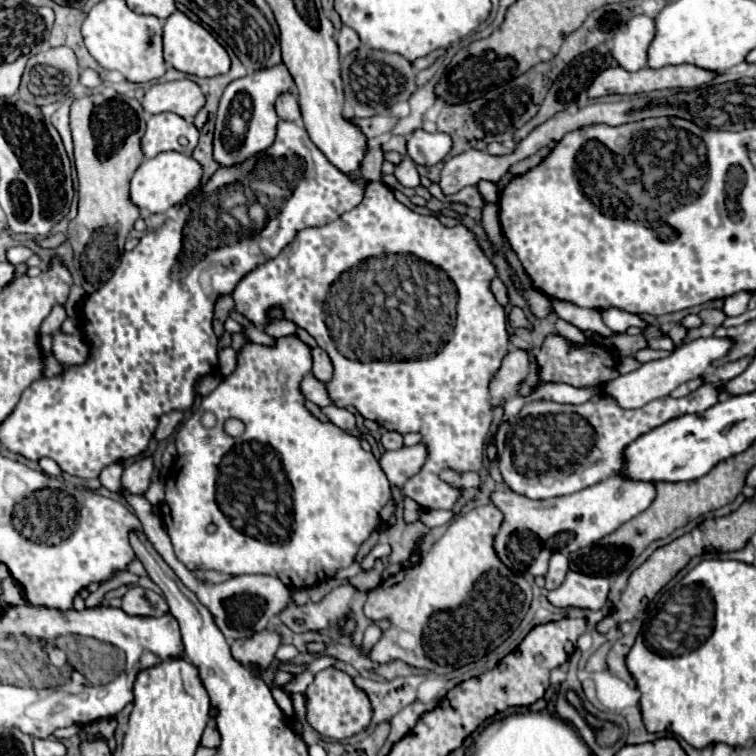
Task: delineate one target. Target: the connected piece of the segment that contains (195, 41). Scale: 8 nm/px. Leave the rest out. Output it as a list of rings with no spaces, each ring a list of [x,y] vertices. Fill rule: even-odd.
[[[176,10],[170,18],[166,18],[162,42],[164,42],[164,60],[180,72],[194,74],[200,78],[210,78],[210,76],[226,74],[230,70],[230,56],[224,50],[224,46],[204,26],[190,20],[180,10]]]

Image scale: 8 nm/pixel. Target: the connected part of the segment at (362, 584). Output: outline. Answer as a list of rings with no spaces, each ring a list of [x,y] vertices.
[[[376,560],[376,564],[370,570],[360,570],[354,578],[350,578],[348,582],[352,586],[356,586],[360,592],[370,592],[372,588],[376,588],[380,584],[380,574],[384,570],[382,560]]]

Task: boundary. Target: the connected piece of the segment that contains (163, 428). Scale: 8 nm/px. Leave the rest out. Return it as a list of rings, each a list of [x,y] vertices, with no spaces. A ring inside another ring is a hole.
[[[170,412],[170,414],[164,414],[158,422],[158,428],[156,428],[156,440],[166,440],[178,426],[180,422],[184,420],[184,414],[182,412]]]

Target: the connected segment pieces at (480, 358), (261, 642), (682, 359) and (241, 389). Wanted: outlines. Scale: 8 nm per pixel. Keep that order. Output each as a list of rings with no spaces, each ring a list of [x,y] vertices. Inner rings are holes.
[[[368,182],[364,200],[356,208],[344,212],[340,220],[334,220],[324,228],[306,228],[304,232],[298,232],[296,240],[288,244],[288,248],[284,248],[284,252],[280,252],[276,260],[268,260],[268,264],[262,264],[260,268],[256,268],[256,272],[244,276],[244,280],[236,286],[232,298],[236,302],[236,312],[240,312],[256,328],[270,324],[272,322],[270,314],[274,308],[278,308],[282,310],[284,320],[290,320],[298,328],[304,328],[316,340],[316,344],[328,354],[334,368],[332,378],[326,382],[326,390],[334,406],[338,408],[354,406],[362,414],[362,418],[376,420],[378,426],[394,430],[402,436],[410,432],[420,434],[422,444],[426,446],[428,452],[426,462],[416,476],[406,480],[406,484],[402,486],[402,494],[412,498],[418,506],[422,506],[422,510],[452,510],[454,504],[462,498],[462,488],[454,488],[448,482],[440,480],[440,472],[454,470],[458,474],[464,474],[464,472],[478,472],[482,468],[484,448],[492,424],[488,386],[496,376],[496,372],[500,370],[502,358],[506,356],[510,344],[506,332],[506,312],[490,290],[490,282],[496,276],[498,276],[496,266],[490,262],[490,258],[476,242],[474,232],[470,232],[464,224],[448,228],[436,216],[424,216],[400,204],[394,198],[392,186],[384,182]],[[384,252],[412,252],[414,256],[420,256],[422,260],[428,260],[430,264],[444,268],[444,272],[452,276],[452,282],[458,288],[458,316],[454,334],[450,342],[432,358],[404,360],[404,362],[378,360],[372,364],[362,364],[342,356],[330,340],[328,328],[324,324],[324,296],[328,296],[328,284],[332,284],[332,280],[336,280],[336,276],[340,276],[344,268],[352,268],[352,264],[358,264],[368,256],[382,256]]]
[[[268,628],[268,632],[260,632],[260,636],[252,636],[252,640],[236,640],[232,642],[230,650],[234,660],[242,666],[256,666],[258,674],[262,674],[280,646],[280,636]]]
[[[716,336],[696,338],[688,344],[682,344],[680,348],[676,348],[674,354],[670,354],[662,360],[642,364],[638,370],[614,378],[610,384],[604,386],[604,392],[608,392],[608,396],[612,396],[622,408],[640,408],[640,406],[648,404],[650,400],[668,396],[676,386],[680,386],[688,380],[700,378],[710,368],[710,364],[714,360],[724,358],[732,346],[734,346],[734,340],[730,340],[730,338],[716,338]]]
[[[286,336],[286,338],[278,338],[274,348],[262,346],[262,344],[246,344],[244,350],[238,354],[238,368],[234,374],[226,376],[222,380],[222,384],[210,392],[208,396],[202,398],[200,410],[204,412],[212,412],[216,416],[216,426],[214,428],[204,428],[202,426],[202,414],[192,414],[192,418],[188,422],[184,422],[178,432],[176,432],[176,446],[178,446],[178,458],[168,474],[166,480],[166,500],[164,500],[164,508],[160,508],[160,516],[162,522],[166,526],[166,532],[172,540],[174,546],[174,554],[176,558],[188,568],[188,570],[218,570],[224,574],[232,574],[232,576],[242,576],[242,574],[268,574],[268,576],[276,576],[280,578],[288,588],[310,588],[314,584],[326,582],[326,580],[334,580],[336,578],[336,570],[340,568],[348,568],[356,554],[360,544],[378,528],[380,524],[380,516],[378,512],[388,504],[390,500],[390,484],[388,478],[384,476],[384,472],[380,472],[380,464],[378,460],[372,456],[372,452],[364,452],[360,448],[360,440],[354,438],[352,434],[336,428],[332,422],[320,422],[316,420],[304,406],[304,396],[300,396],[300,380],[310,374],[312,368],[312,356],[308,352],[308,346],[304,342],[300,342],[294,336]],[[228,418],[240,418],[246,424],[246,430],[240,438],[232,438],[228,434],[224,434],[224,422]],[[208,524],[216,524],[218,530],[214,534],[208,534]]]

